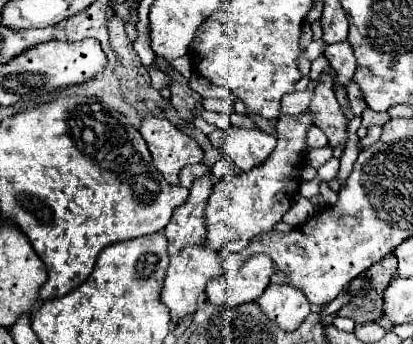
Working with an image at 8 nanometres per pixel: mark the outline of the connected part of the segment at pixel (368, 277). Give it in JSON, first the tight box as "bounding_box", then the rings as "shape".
{"bounding_box":[339,255,397,325],"shape":[[[387,255],[357,279],[351,281],[347,293],[351,301],[339,309],[339,317],[349,317],[357,325],[381,319],[383,311],[383,291],[387,289],[389,281],[397,271],[397,257]]]}

